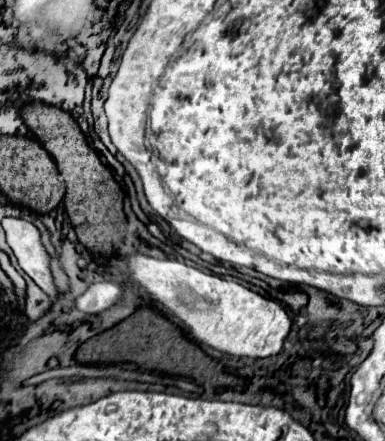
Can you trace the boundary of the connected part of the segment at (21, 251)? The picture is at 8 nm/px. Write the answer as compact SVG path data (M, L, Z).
M4 218L2 226L6 230L6 240L18 260L18 268L26 272L52 300L56 300L58 290L50 272L50 256L40 242L38 228L22 218Z

